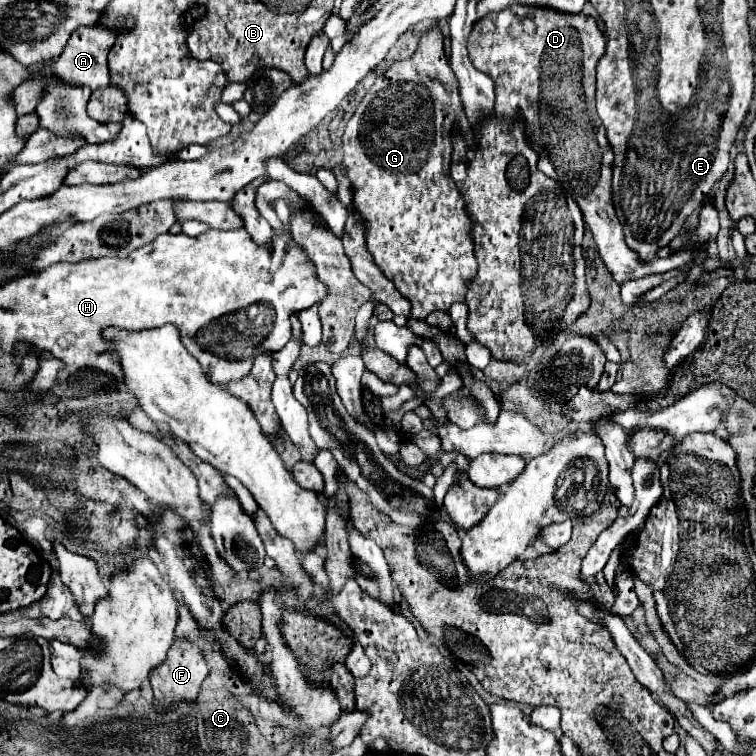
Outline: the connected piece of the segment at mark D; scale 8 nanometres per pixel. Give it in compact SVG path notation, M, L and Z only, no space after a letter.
M510 5L500 13L490 13L480 21L476 21L474 29L470 31L470 37L466 39L466 49L476 69L486 73L494 81L496 115L504 119L510 117L514 109L520 109L522 115L526 115L526 133L532 139L532 145L538 153L538 169L550 179L554 179L566 193L574 197L574 201L578 203L584 215L588 229L594 235L600 259L604 261L606 269L612 273L616 283L624 285L626 281L646 277L650 273L664 273L674 267L690 265L698 259L698 251L680 249L666 259L642 261L638 253L634 253L624 241L624 231L616 217L612 205L612 193L610 193L614 153L610 151L606 129L602 129L602 123L596 113L596 101L594 101L596 63L604 55L606 39L592 17L586 17L582 13L554 13L552 9L546 11L542 7L536 9L524 5Z

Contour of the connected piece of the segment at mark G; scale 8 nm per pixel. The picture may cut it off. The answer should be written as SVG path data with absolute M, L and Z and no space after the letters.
M430 27L430 29L424 29L422 33L422 39L420 39L420 45L416 49L416 53L406 59L406 61L398 61L394 65L390 65L378 79L376 83L370 87L370 91L364 95L362 103L358 105L356 113L352 115L352 119L348 121L346 125L346 131L342 135L342 147L344 147L344 159L342 159L342 169L346 171L348 179L350 179L350 187L352 187L352 207L354 211L362 217L364 221L364 237L366 237L366 245L368 245L368 251L372 253L374 257L374 263L378 265L378 269L384 273L386 279L390 279L394 283L394 287L410 301L412 309L412 317L414 319L426 319L428 313L436 311L436 309L442 309L442 311L448 311L448 307L456 301L464 301L464 295L466 295L466 285L468 281L476 275L476 259L474 259L474 245L470 241L470 227L472 227L472 221L470 217L466 215L464 211L464 199L458 191L458 187L452 187L452 179L448 175L448 169L450 169L450 131L454 127L462 127L464 131L464 137L466 141L470 143L472 137L470 137L470 123L466 119L466 115L462 113L462 101L458 97L458 87L456 87L456 77L448 65L448 59L444 55L444 35L440 29L436 27Z

